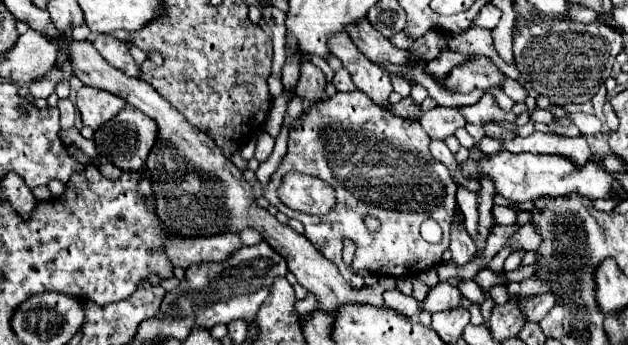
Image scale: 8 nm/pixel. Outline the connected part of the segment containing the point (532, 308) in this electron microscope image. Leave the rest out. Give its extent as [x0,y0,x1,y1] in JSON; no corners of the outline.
[518,292,555,323]

